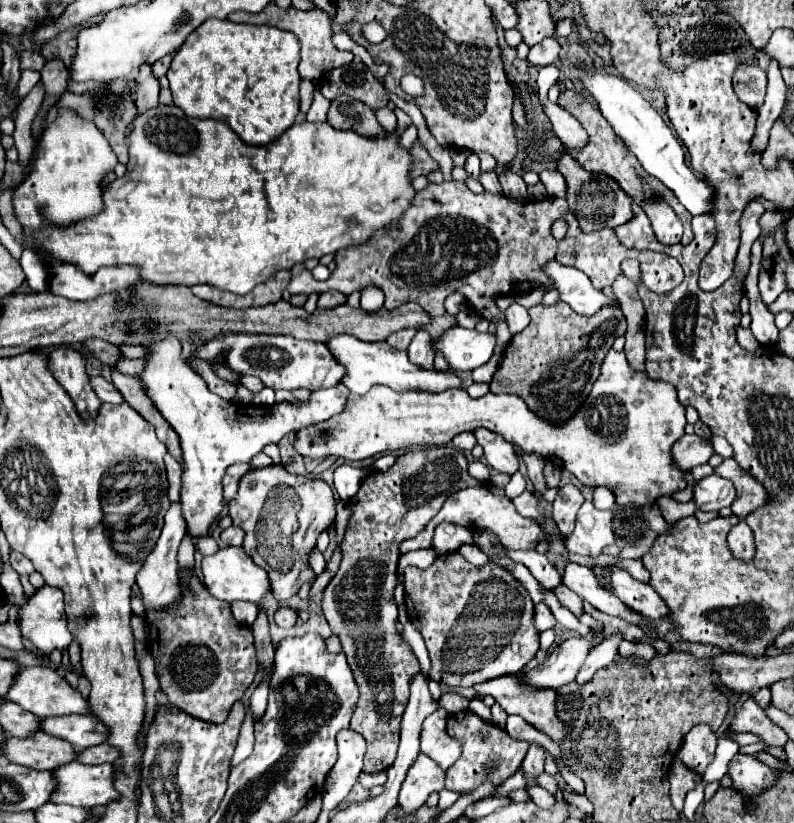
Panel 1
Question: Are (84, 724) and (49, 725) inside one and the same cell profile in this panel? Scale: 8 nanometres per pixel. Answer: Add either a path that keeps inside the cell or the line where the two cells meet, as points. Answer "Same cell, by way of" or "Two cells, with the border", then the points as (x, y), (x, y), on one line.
Same cell, by way of (67, 723)

